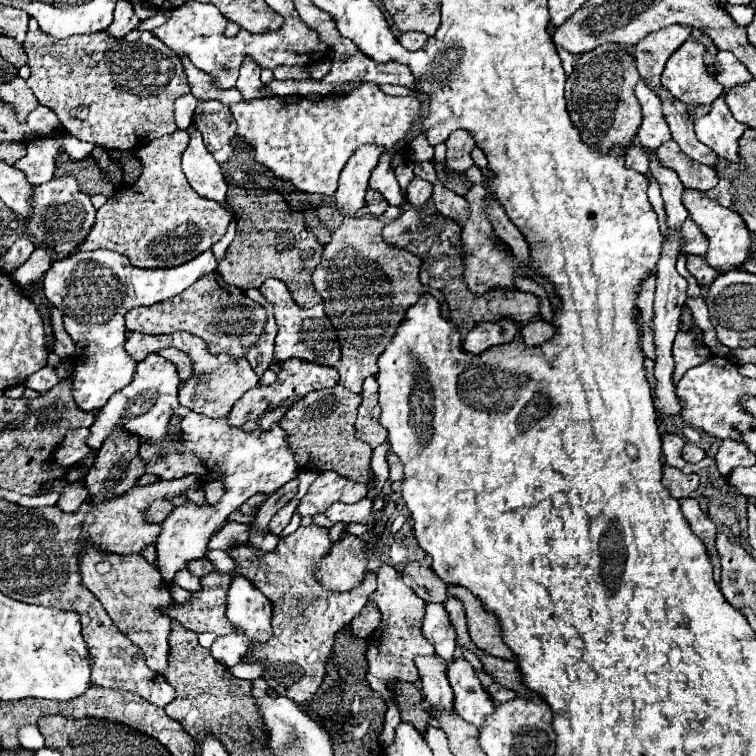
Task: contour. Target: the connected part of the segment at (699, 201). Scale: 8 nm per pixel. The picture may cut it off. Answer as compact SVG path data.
M684 189L682 193L682 203L686 207L686 211L690 213L692 221L702 229L702 233L708 237L708 251L704 255L704 259L720 269L736 269L744 263L744 259L748 257L748 249L752 243L752 233L748 231L748 227L744 225L742 217L738 217L734 211L720 207L714 199L710 199L706 193L696 191L696 189Z

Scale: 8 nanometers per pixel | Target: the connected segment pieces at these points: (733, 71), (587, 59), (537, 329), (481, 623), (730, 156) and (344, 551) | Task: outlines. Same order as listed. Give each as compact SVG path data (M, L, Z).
M720 51L716 55L716 61L722 67L722 71L716 75L716 81L724 85L724 91L728 91L732 85L749 81L753 77L748 69L728 51Z
M604 45L602 51L598 51L598 47L596 47L594 51L588 51L574 61L574 71L566 79L564 97L568 103L570 119L572 119L574 127L580 131L580 139L586 145L590 145L594 151L608 153L616 145L622 145L622 149L626 151L632 145L634 137L638 135L640 123L642 123L640 103L634 95L634 87L638 81L640 81L640 75L634 65L634 59L628 55L628 51L622 45Z
M530 321L522 327L520 331L520 339L526 343L526 345L542 345L544 341L548 341L550 337L554 335L554 327L548 323L548 321Z
M448 585L448 593L462 601L466 619L468 619L468 633L470 633L472 641L488 655L514 661L516 657L512 657L512 651L504 645L504 641L500 637L496 617L492 613L484 611L484 607L480 605L480 599L474 597L472 593L468 593L468 589L464 589L464 587Z
M718 97L712 103L712 111L708 115L694 121L694 127L696 127L696 137L706 147L710 147L716 155L720 155L728 161L740 159L738 157L738 139L748 127L736 123L730 109L724 105L722 97Z
M346 535L316 565L314 577L326 591L348 591L362 583L368 565L368 541Z

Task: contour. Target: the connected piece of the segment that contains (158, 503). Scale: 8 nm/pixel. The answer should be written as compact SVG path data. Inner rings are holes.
M156 499L148 511L146 511L146 521L148 523L162 523L164 517L168 517L168 513L171 513L174 509L174 503L168 501L168 499Z

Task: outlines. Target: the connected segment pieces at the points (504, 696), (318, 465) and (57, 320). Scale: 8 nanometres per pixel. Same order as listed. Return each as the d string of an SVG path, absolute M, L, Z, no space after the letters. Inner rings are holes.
M476 669L476 673L478 673L478 677L480 677L480 683L482 683L484 691L490 695L490 699L492 699L492 701L502 703L502 701L508 701L508 699L514 699L514 697L516 697L516 693L514 693L514 691L504 689L504 687L496 685L496 681L492 681L492 677L486 677L486 673L484 673L484 671Z
M334 385L330 389L308 393L280 419L280 427L288 433L290 449L302 471L336 471L358 483L368 483L372 449L354 435L360 401L362 397L350 393L344 385Z
M48 305L48 311L50 311L50 321L52 321L52 333L54 333L54 343L52 343L52 349L56 355L60 355L60 359L64 361L66 355L72 355L74 351L74 345L72 345L72 339L68 337L68 333L64 333L64 325L62 325L62 313Z

